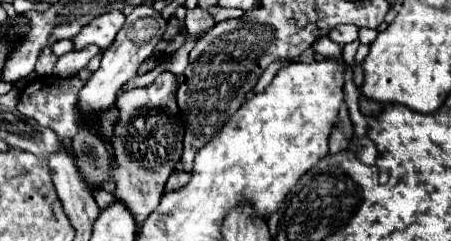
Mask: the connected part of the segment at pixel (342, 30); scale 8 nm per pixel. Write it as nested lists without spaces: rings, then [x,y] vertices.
[[[337,25],[329,31],[329,39],[339,45],[347,45],[357,39],[357,27],[355,25]]]

